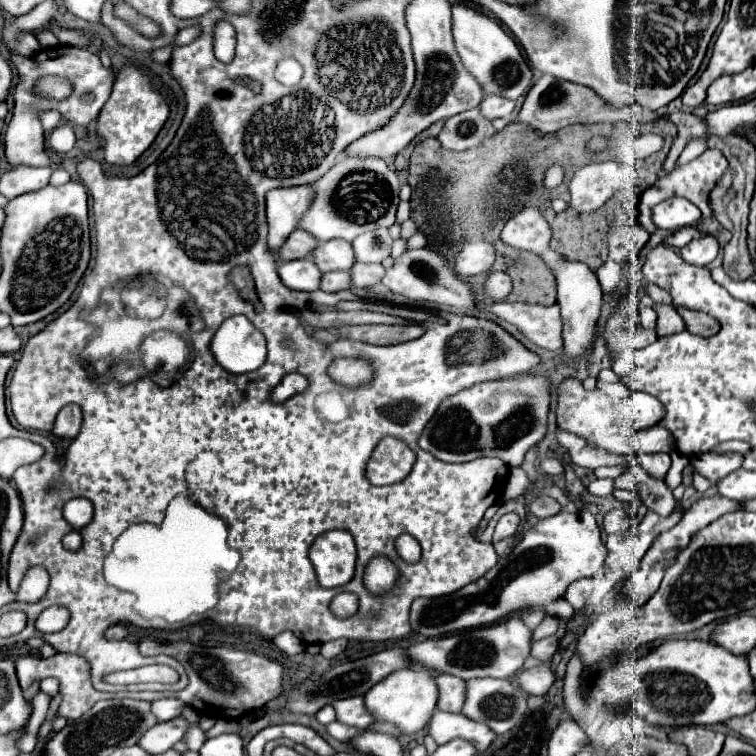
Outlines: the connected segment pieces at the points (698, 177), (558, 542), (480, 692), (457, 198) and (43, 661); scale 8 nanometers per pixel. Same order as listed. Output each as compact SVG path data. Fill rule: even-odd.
M705 150L705 152L703 152L701 156L697 156L693 162L689 162L689 164L685 164L685 166L677 166L671 174L667 174L665 178L659 178L653 186L649 186L649 188L643 192L641 202L639 202L639 210L641 210L639 220L641 220L641 224L643 224L643 226L647 228L647 232L649 232L649 230L651 230L651 222L649 222L649 210L651 210L651 206L655 206L657 202L667 200L667 198L671 198L671 196L675 196L675 194L691 200L691 202L701 210L702 216L712 218L713 211L708 203L709 190L715 186L715 182L717 182L719 176L725 172L725 168L727 168L727 160L725 160L725 156L723 156L719 150Z
M579 510L575 514L559 512L551 518L539 520L513 548L513 552L501 558L479 580L447 596L413 600L409 618L411 628L417 634L433 638L493 624L523 608L543 608L545 604L563 598L571 582L591 578L599 568L603 568L605 558L607 548L601 542L601 530L595 516L589 510Z
M495 678L467 680L467 696L465 696L461 714L475 722L487 724L495 734L509 732L517 724L517 720L523 716L525 710L527 710L525 694L519 688L515 688L515 684L511 684L509 680L495 680Z
M513 122L487 140L487 166L485 156L481 156L479 150L461 152L459 158L459 152L455 154L443 148L437 138L425 138L415 146L409 158L407 182L413 188L411 220L415 220L417 230L427 236L427 246L443 254L449 262L459 254L466 240L497 242L501 226L505 226L511 214L525 206L533 206L533 192L535 206L537 198L555 196L569 200L569 180L575 170L583 164L595 162L597 154L587 150L587 142L595 136L603 136L603 124L575 124L555 134L541 134L521 122ZM455 160L463 160L463 166L455 166ZM551 164L561 164L565 168L565 182L555 190L547 190L543 186L543 172Z
M55 654L51 658L35 658L35 656L23 656L15 662L15 670L17 670L17 678L19 678L19 684L21 688L25 690L35 678L43 680L47 676L55 676L59 680L59 690L63 694L63 702L59 706L59 716L65 716L65 718L71 718L71 720L77 720L81 718L87 710L93 708L95 702L103 700L103 698L109 698L109 696L131 696L135 700L157 700L159 698L159 692L119 692L119 694L107 694L107 692L99 692L93 688L91 684L91 672L89 672L89 666L87 666L87 660L79 654Z

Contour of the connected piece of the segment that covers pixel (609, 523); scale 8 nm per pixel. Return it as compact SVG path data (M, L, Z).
M613 508L605 514L605 520L603 520L603 528L607 534L613 534L613 532L619 532L621 530L621 524L623 524L623 518L625 518L625 510L623 508Z

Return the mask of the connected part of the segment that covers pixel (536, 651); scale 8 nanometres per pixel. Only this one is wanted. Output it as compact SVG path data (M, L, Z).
M549 636L549 638L541 638L537 642L533 642L533 648L531 648L531 656L541 660L541 662L547 662L551 660L551 656L557 652L559 648L559 638L557 636Z

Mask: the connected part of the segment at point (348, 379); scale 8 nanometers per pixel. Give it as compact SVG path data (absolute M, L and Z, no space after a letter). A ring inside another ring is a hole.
M335 360L335 364L329 366L329 374L343 386L361 386L371 380L373 370L363 360Z

